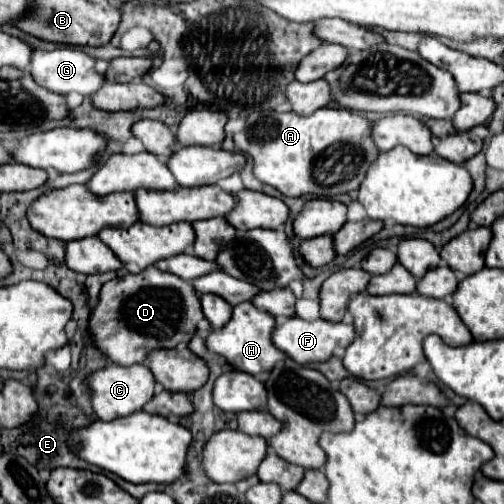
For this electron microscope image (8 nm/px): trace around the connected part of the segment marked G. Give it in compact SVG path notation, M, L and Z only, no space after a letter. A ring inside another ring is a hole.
M54 49L54 51L34 51L32 55L32 63L30 63L30 73L34 75L34 81L58 95L68 95L72 91L84 95L84 97L92 97L102 85L104 85L104 75L100 75L94 69L96 59L88 53L84 53L82 49Z

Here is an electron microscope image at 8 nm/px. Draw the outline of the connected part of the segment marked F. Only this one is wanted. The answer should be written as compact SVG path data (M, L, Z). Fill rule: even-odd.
M290 317L286 323L278 325L274 329L274 335L272 335L274 345L278 349L282 349L290 359L294 359L300 365L328 361L334 355L336 347L344 347L346 349L354 341L354 337L356 337L356 333L354 333L352 325L332 323L332 321L324 321L324 319L306 321L306 319L300 319L300 317Z

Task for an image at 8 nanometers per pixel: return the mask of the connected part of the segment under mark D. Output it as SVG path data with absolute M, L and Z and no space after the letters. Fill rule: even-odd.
M150 265L138 275L112 279L102 287L100 303L92 311L90 331L96 345L116 365L144 363L154 349L174 349L188 345L196 333L198 321L204 319L200 295L196 289L170 273Z

